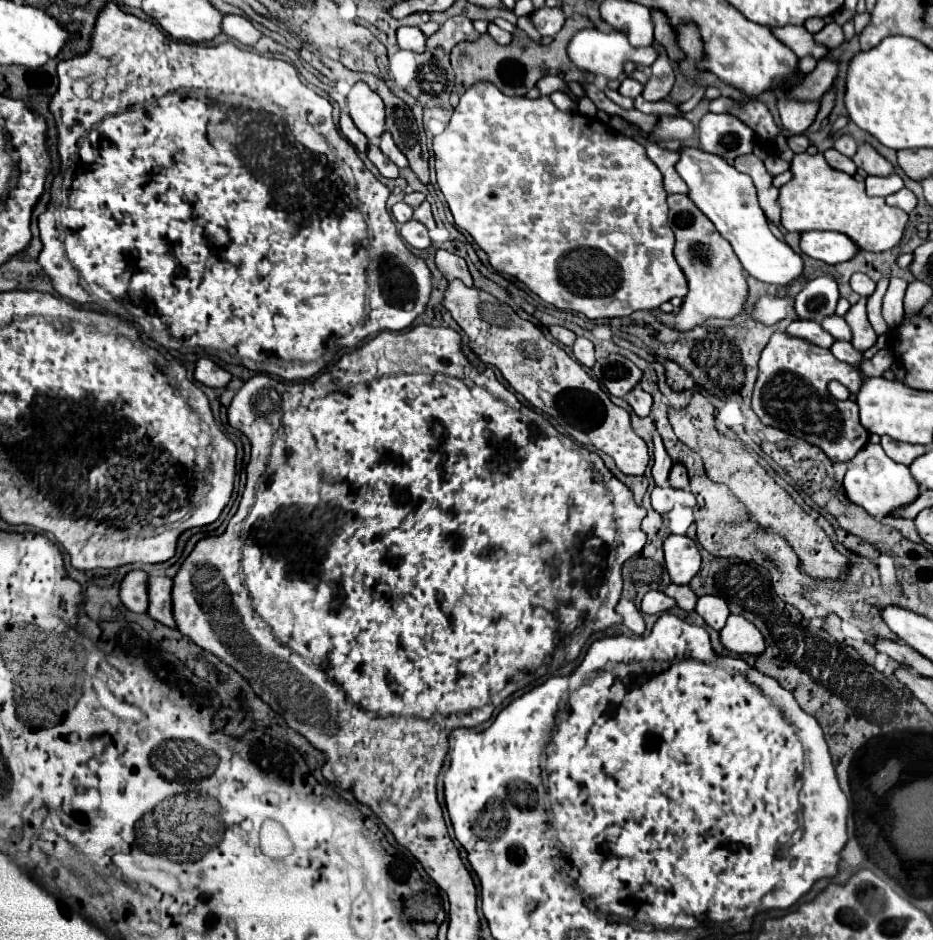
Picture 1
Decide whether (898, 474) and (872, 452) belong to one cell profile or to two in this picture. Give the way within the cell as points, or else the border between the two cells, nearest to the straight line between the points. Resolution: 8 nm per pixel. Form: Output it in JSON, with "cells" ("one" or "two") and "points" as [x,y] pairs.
{"cells":"one","points":[[881,458]]}

